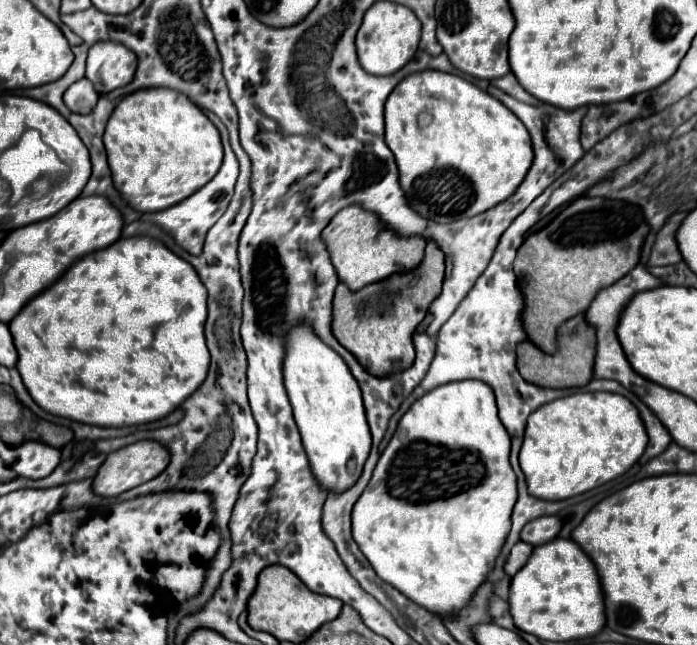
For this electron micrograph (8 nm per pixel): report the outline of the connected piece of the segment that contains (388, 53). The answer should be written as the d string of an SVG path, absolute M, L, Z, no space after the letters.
M375 1L363 17L363 25L357 31L357 55L361 67L371 75L391 75L413 59L421 39L421 23L417 15L393 1Z

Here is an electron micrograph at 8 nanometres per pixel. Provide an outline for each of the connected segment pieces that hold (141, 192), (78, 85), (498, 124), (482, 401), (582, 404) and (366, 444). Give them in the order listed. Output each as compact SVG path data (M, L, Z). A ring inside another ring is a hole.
M137 89L125 95L109 117L105 149L113 183L137 211L163 211L209 183L221 167L223 145L217 127L181 91Z
M79 79L75 81L63 95L65 99L65 105L73 111L73 113L91 113L91 109L97 105L97 91L93 89L91 81L89 79Z
M427 69L407 75L385 103L385 141L399 167L399 183L409 205L425 219L449 223L475 217L515 193L533 161L533 147L525 125L501 101L471 81Z
M459 381L459 383L447 383L443 387L437 387L435 391L429 391L421 399L417 399L409 411L401 417L395 435L391 437L389 445L379 457L379 463L375 467L375 473L371 477L371 483L359 497L359 501L353 507L353 539L357 541L359 549L367 557L367 561L373 565L375 573L389 585L397 587L403 595L407 595L411 601L417 605L425 607L427 611L435 615L451 615L453 611L463 609L469 599L473 597L475 589L487 579L487 575L493 569L493 563L505 543L505 537L511 529L511 511L517 499L517 483L515 483L515 473L509 465L509 447L511 447L511 437L507 435L503 423L497 417L497 405L495 405L495 395L491 393L491 387L487 387L483 381Z
M575 393L555 399L527 419L519 465L531 495L561 501L623 475L647 447L643 421L629 399L617 393Z
M303 321L303 323L297 323L285 335L283 381L285 381L285 391L287 391L291 407L293 407L293 417L299 427L299 433L303 437L303 447L307 451L307 457L311 461L311 469L313 469L315 477L327 491L337 491L337 493L345 491L359 479L359 475L363 471L363 463L367 461L367 455L371 449L371 433L369 433L369 425L365 419L361 389L355 383L355 377L351 375L343 357L339 353L335 353L327 343L323 343L313 333L313 327L307 321Z

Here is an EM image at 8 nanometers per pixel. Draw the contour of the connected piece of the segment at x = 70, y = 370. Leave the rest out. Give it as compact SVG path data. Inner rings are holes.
M137 235L137 237L127 237L127 239L121 237L111 247L85 255L83 259L79 259L79 263L73 263L59 277L59 281L55 281L55 285L41 291L41 295L31 299L27 303L27 307L23 307L23 311L19 311L19 315L15 315L15 319L11 319L9 331L13 335L13 343L19 353L17 369L21 365L21 379L23 379L29 395L41 409L45 409L57 417L73 419L73 421L87 423L87 425L129 427L129 425L151 423L151 421L157 421L157 419L169 415L187 399L187 395L191 395L195 391L195 387L199 387L205 381L207 369L209 369L209 351L207 351L205 335L203 335L205 319L207 319L207 291L205 291L203 283L199 281L199 275L195 273L195 269L187 261L183 261L181 257L171 253L157 239Z

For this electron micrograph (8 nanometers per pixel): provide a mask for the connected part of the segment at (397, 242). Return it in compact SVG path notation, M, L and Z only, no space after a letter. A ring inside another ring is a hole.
M349 205L343 211L339 211L323 229L321 239L327 245L339 281L347 283L347 287L353 291L369 283L381 281L391 273L417 267L425 251L425 239L421 235L401 237L387 229L375 213L363 209L361 205Z

